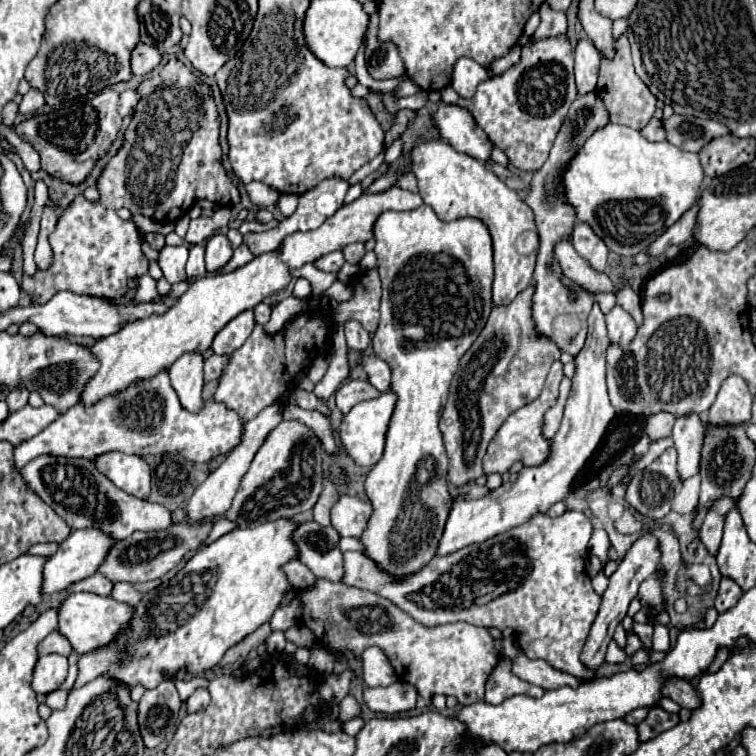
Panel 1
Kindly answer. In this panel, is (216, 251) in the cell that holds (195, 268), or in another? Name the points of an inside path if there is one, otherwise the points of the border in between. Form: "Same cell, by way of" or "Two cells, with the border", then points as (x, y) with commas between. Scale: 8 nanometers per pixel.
Two cells, with the border (205, 244), (205, 262), (208, 273)

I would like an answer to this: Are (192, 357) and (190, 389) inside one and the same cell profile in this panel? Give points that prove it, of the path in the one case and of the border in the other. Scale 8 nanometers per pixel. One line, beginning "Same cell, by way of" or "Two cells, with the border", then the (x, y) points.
Same cell, by way of (191, 378)

